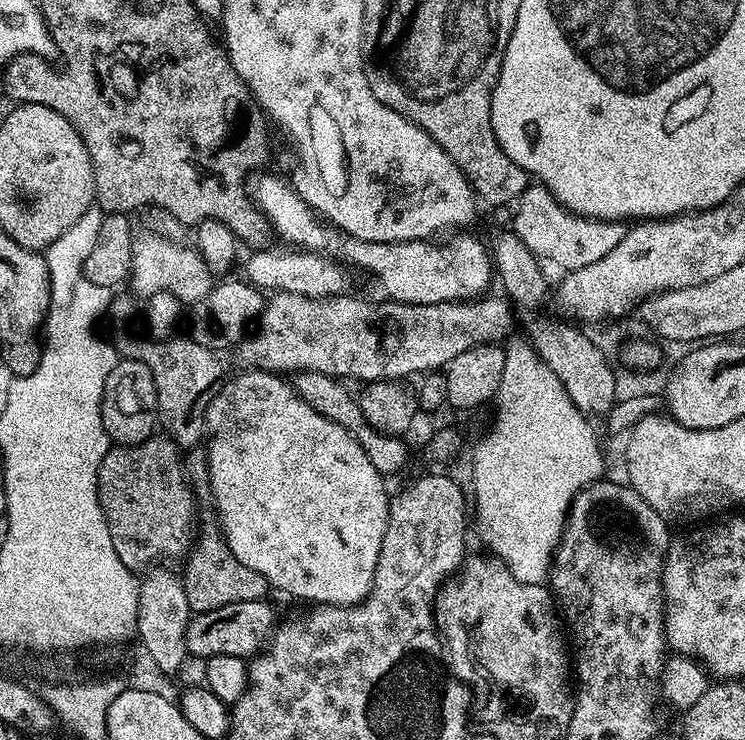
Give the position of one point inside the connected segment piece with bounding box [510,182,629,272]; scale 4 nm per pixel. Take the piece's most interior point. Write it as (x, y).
(551, 232)

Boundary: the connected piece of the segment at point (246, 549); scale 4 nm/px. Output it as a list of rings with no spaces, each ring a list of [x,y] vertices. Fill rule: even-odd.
[[[244,370],[239,373],[232,381],[221,383],[218,393],[210,401],[208,411],[205,414],[204,423],[206,425],[206,447],[208,450],[208,487],[210,489],[210,497],[216,503],[216,512],[218,523],[222,529],[224,541],[228,544],[228,549],[234,554],[234,558],[238,558],[238,562],[242,562],[242,566],[250,566],[250,570],[258,570],[258,574],[262,574],[262,578],[266,578],[266,582],[273,589],[276,588],[280,592],[285,592],[288,596],[297,596],[300,600],[312,600],[313,605],[317,604],[360,604],[372,590],[374,582],[374,570],[378,566],[378,554],[382,550],[382,538],[386,534],[386,526],[388,525],[388,506],[390,503],[390,492],[384,489],[385,477],[374,466],[374,462],[370,462],[370,458],[366,458],[366,450],[362,450],[362,446],[352,437],[342,426],[338,426],[338,422],[334,422],[330,418],[322,418],[322,414],[318,414],[318,410],[310,410],[310,406],[306,406],[306,402],[302,402],[302,398],[292,389],[291,383],[283,375],[274,372],[262,372],[259,370]]]

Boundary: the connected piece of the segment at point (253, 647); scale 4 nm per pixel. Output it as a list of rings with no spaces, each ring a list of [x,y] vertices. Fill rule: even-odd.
[[[267,599],[254,602],[234,602],[218,610],[198,612],[186,626],[186,646],[190,656],[217,656],[228,654],[251,658],[267,645],[277,627],[276,612],[268,605]]]

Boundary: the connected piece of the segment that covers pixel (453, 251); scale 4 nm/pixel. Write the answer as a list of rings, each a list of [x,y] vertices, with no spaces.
[[[259,176],[251,181],[251,199],[267,218],[271,231],[275,235],[277,232],[288,243],[285,245],[296,250],[316,252],[319,256],[345,265],[357,264],[373,272],[384,287],[383,295],[389,300],[397,300],[399,304],[468,302],[484,294],[482,292],[488,288],[488,279],[493,279],[494,265],[489,249],[485,245],[483,248],[476,240],[452,240],[444,245],[432,240],[411,240],[397,244],[359,240],[347,236],[341,228],[321,222],[312,207],[285,181],[284,185],[276,176]]]

